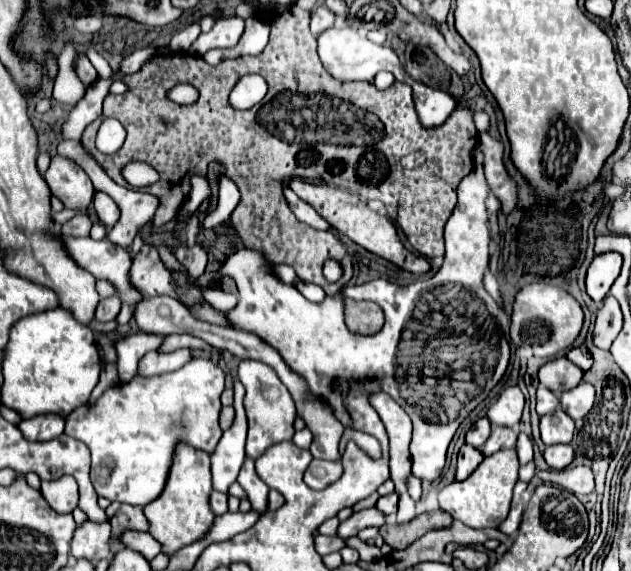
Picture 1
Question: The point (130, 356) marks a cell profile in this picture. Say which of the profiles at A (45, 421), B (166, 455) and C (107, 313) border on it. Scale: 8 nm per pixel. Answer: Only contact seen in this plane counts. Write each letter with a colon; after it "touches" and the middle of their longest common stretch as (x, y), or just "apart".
A: apart
B: touches (128, 380)
C: apart

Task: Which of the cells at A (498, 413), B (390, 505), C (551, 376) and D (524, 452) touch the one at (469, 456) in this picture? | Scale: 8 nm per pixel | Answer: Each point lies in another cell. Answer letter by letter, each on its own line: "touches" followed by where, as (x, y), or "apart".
A: apart
B: apart
C: apart
D: apart

